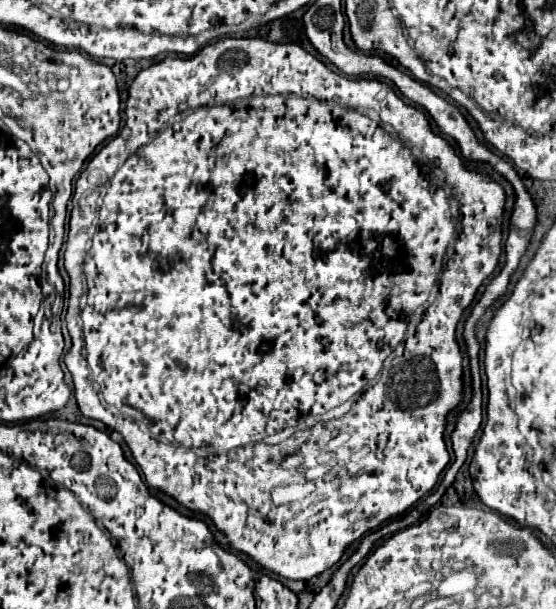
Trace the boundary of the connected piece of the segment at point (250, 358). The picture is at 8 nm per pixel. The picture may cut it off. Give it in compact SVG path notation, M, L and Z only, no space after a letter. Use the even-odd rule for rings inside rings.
M224 38L224 40L218 40L216 44L204 46L200 52L196 52L194 56L188 56L188 58L172 58L172 56L166 56L162 62L144 68L144 70L134 78L134 82L132 82L132 86L130 86L130 96L128 96L124 114L126 114L126 124L124 124L124 128L122 128L122 130L120 130L120 132L118 132L118 134L116 134L116 136L114 136L114 138L112 138L112 140L110 140L110 142L90 160L90 162L88 162L86 170L84 170L82 176L78 178L78 182L76 182L76 192L74 192L74 200L72 200L74 208L72 208L72 212L70 212L70 224L68 224L68 226L70 226L70 232L68 232L66 252L64 252L64 268L66 268L68 274L70 274L70 302L68 302L66 322L68 322L68 332L70 332L70 336L72 336L72 348L70 348L70 352L66 354L64 362L66 362L66 368L68 368L70 374L72 374L72 380L74 380L74 396L76 396L78 408L80 408L80 412L82 412L86 418L100 420L100 422L106 424L108 428L120 432L120 434L124 436L124 441L129 446L135 462L142 468L148 486L150 486L150 488L156 488L156 490L160 490L160 492L164 492L164 494L168 494L168 496L174 498L178 504L182 504L184 508L192 510L192 512L196 512L196 514L206 514L206 516L210 518L210 522L228 538L230 550L236 550L236 552L246 554L246 556L252 558L260 568L264 568L264 570L268 570L268 572L272 572L272 574L276 574L276 576L280 576L280 578L308 580L308 578L312 578L312 576L316 576L316 574L320 574L320 572L324 572L324 570L328 570L328 568L332 568L332 566L340 560L340 556L344 554L344 550L346 550L346 546L348 546L350 542L358 540L360 536L364 536L368 530L376 528L376 526L382 524L384 520L402 514L402 512L408 510L414 502L418 502L424 494L428 494L428 492L434 488L434 484L438 482L440 472L446 468L450 456L448 456L448 450L446 450L446 444L444 444L444 438L442 438L442 430L444 430L448 412L450 412L452 408L456 408L456 406L460 404L460 400L462 400L462 354L460 354L460 350L458 350L458 342L456 342L454 330L456 330L456 324L458 324L458 320L460 320L462 310L472 302L472 298L476 296L476 290L480 288L480 284L492 274L492 270L494 270L496 264L498 264L498 256L500 256L500 250L502 250L502 244L500 244L500 242L502 242L502 230L500 230L500 226L502 226L504 190L502 190L500 184L492 182L488 176L478 174L478 172L474 172L474 170L468 170L466 164L462 162L462 158L452 150L452 146L450 146L444 138L436 136L436 134L430 130L430 122L428 122L426 114L424 114L422 110L418 110L418 108L414 108L414 106L402 102L402 100L394 94L394 90L392 90L388 84L378 82L378 80L354 80L354 78L346 78L346 76L342 76L342 74L336 74L336 72L332 72L326 64L322 64L318 58L314 58L312 54L308 54L306 50L302 50L302 48L296 46L296 44L274 44L274 42L260 40L260 38ZM370 98L374 100L374 106L378 106L378 112L380 112L380 114L378 114L374 108L354 110L354 108L358 108L358 106L362 104L362 100L370 100ZM366 114L376 114L376 120L368 118ZM390 128L396 130L396 134L398 134L400 140L394 138L394 136L388 132ZM404 142L406 142L406 144L414 144L414 146L426 150L426 156L444 172L444 182L452 188L452 196L458 200L458 208L460 208L460 218L458 218L458 220L460 220L460 224L462 224L462 232L460 232L460 236L458 236L458 266L456 266L454 270L452 270L452 268L450 268L450 270L442 270L442 258L444 258L444 252L446 252L446 244L454 238L454 224L452 224L452 216L450 216L450 210L448 210L446 194L444 194L440 182L436 180L436 176L434 176L430 164L420 164L420 162L414 158L412 150L410 150ZM82 260L84 260L84 278L86 278L86 288L88 288L84 310L82 310L82 272L80 272ZM438 276L440 276L438 296L436 296L436 300L430 304L430 308L424 312L424 316L422 316L422 320L420 320L420 324L418 324L418 328L416 328L416 332L414 332L414 338L408 340L408 346L406 346L404 354L402 354L400 358L392 358L390 366L384 368L384 370L380 372L384 360L392 354L392 350L394 350L394 348L402 342L402 338L404 338L404 332L406 332L406 316L410 316L410 314L414 312L416 306L424 304L424 302L430 298L432 286L436 284ZM378 372L380 372L380 376L376 378L376 384L374 384L372 388L368 388L364 394L360 394L360 398L358 398L358 402L352 406L350 414L330 420L325 425L317 423L319 419L314 416L323 415L324 412L328 412L330 408L336 408L336 406L344 404L348 398L352 398L354 394L358 394L358 392L368 384L368 380L372 380ZM278 432L281 432L281 439L284 439L283 442L279 444L270 444L270 442L266 442L270 436L274 436L274 434L278 434ZM343 432L350 434L350 440L344 444L344 452L340 452L340 450L336 450L334 436L335 434ZM320 451L332 452L332 456L330 456L330 458L332 458L330 472L326 472L326 466L320 464L316 459ZM317 479L318 486L316 486L316 490L314 490L308 498L304 498L304 500L300 501L287 501L287 496L284 496L284 487L292 483L303 483L303 480L311 481Z

